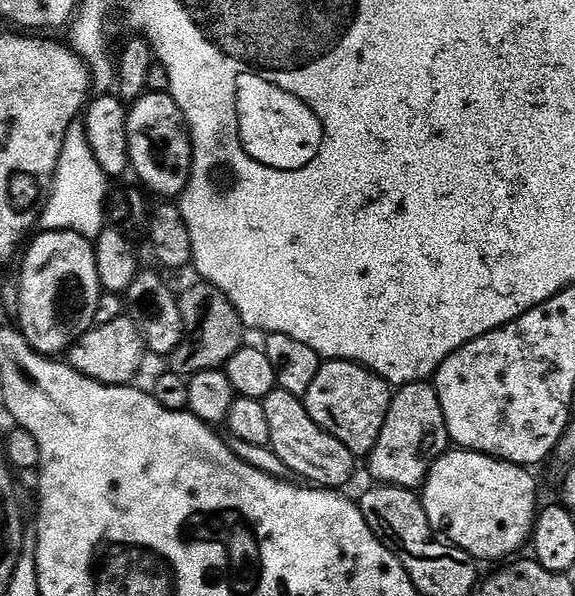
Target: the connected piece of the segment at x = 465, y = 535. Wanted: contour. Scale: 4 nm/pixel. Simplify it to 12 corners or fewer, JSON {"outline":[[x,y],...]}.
{"outline":[[452,448],[421,486],[440,537],[514,558],[541,508],[530,468]]}

